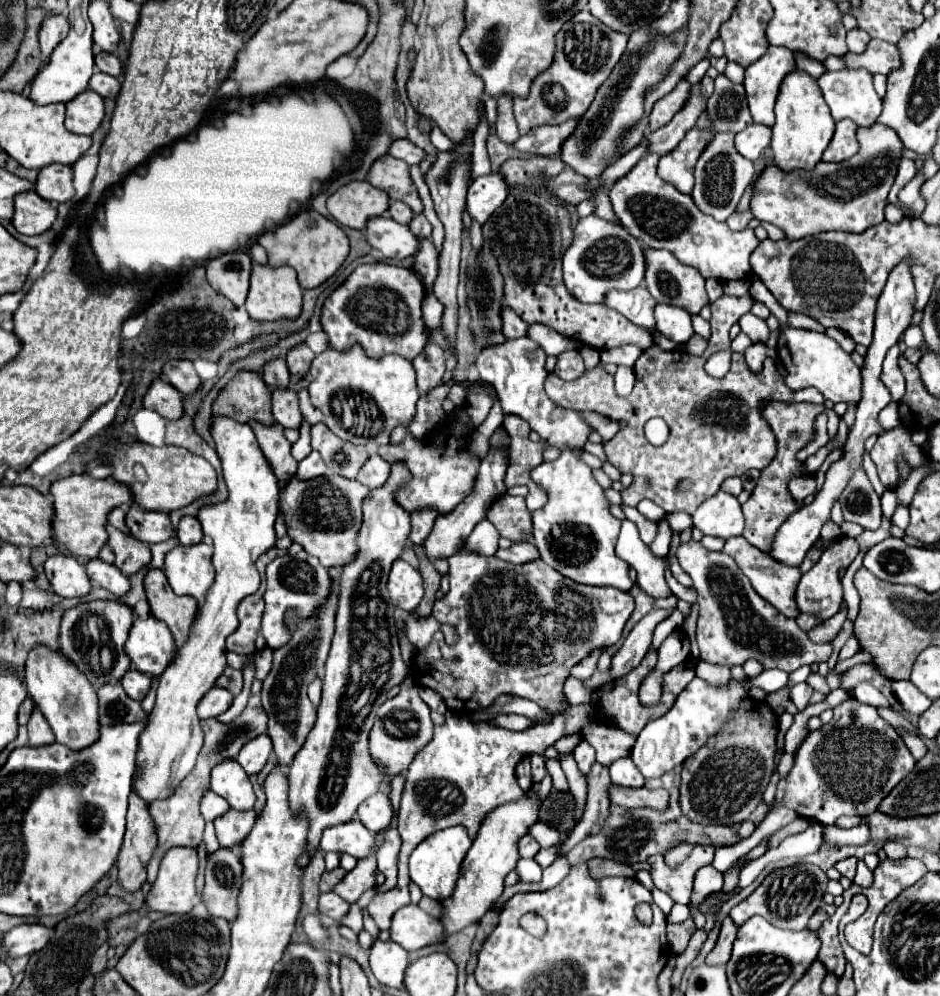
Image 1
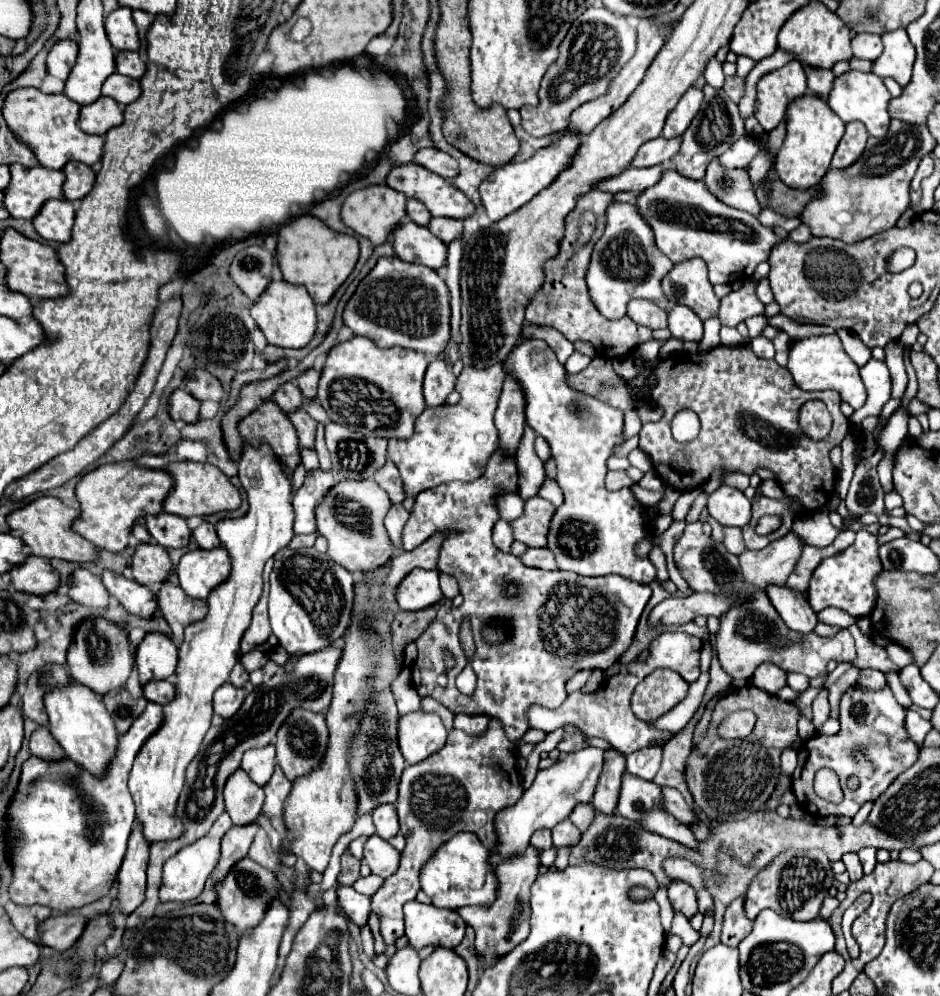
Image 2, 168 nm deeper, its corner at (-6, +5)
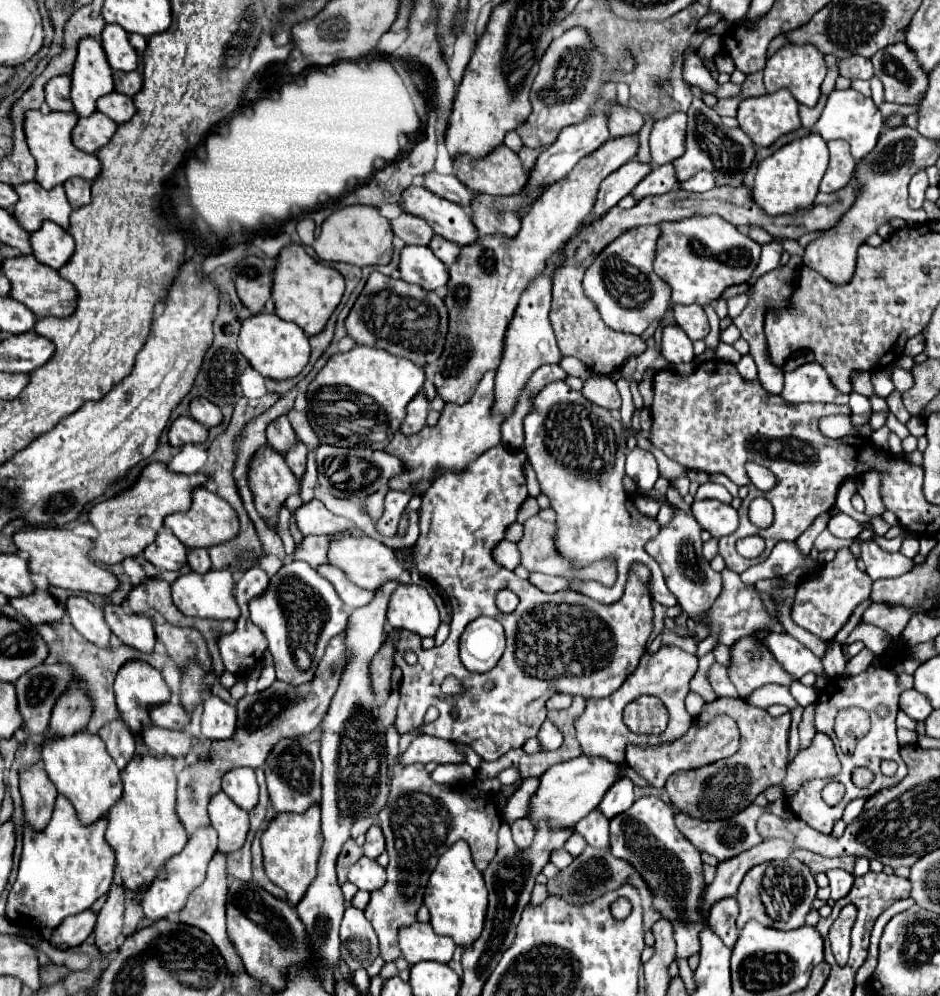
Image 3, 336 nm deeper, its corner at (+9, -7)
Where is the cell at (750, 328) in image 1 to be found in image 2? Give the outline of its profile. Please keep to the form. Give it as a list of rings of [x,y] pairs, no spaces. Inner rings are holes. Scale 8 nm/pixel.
[[[754,316],[754,318],[748,318],[746,320],[746,326],[748,326],[748,332],[750,332],[750,336],[752,338],[756,338],[756,336],[760,336],[760,332],[766,328],[766,318],[764,316]]]

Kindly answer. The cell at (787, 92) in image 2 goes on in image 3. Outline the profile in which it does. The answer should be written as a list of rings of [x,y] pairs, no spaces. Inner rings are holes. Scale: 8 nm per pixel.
[[[781,88],[781,92],[775,94],[743,98],[737,108],[737,120],[755,146],[769,146],[781,134],[799,128],[797,108],[797,100]]]

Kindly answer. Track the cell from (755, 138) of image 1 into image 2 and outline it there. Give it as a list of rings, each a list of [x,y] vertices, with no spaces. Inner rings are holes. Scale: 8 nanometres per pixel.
[[[744,136],[744,140],[732,144],[724,154],[718,156],[722,168],[748,168],[752,158],[758,154],[758,142],[752,136]]]

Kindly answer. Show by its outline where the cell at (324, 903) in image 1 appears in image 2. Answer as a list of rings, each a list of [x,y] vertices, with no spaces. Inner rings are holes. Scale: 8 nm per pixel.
[[[340,886],[338,888],[338,902],[344,908],[346,916],[350,918],[352,924],[356,924],[358,928],[368,924],[368,918],[372,914],[370,908],[370,898],[364,894],[358,894],[354,888],[350,886]]]

